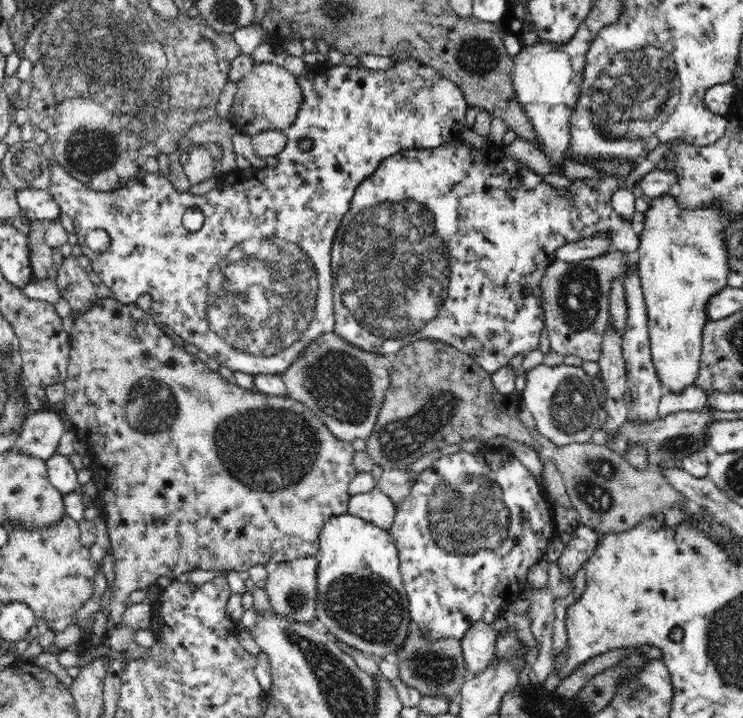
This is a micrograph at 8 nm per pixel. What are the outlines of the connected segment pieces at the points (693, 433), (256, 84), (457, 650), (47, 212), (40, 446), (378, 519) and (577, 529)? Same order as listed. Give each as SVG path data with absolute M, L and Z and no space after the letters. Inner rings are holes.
M707 404L700 412L680 410L680 412L672 412L673 414L666 416L666 418L659 418L648 424L642 422L634 422L633 424L633 422L628 421L624 426L619 428L613 439L610 439L610 435L602 428L596 429L591 436L591 443L598 446L605 446L621 457L628 452L630 446L641 444L647 450L647 459L650 468L656 467L660 462L666 464L680 462L685 456L707 448L707 444L705 443L705 434L707 432L705 430L712 422L716 422L713 419L713 414L711 414L713 411L715 411L715 408Z
M254 62L252 70L237 83L237 91L231 106L231 114L235 117L238 131L254 136L266 129L285 130L294 122L303 94L297 77L276 62Z
M412 622L404 646L394 652L393 659L398 664L398 672L402 683L418 690L422 697L444 697L448 701L457 701L462 686L469 674L461 648L461 641L456 638L442 638L431 641Z
M26 189L15 191L18 205L26 214L28 220L34 219L42 222L58 220L61 215L60 206L49 191Z
M40 411L26 419L15 444L10 448L47 461L57 453L62 434L68 430L66 419L57 411Z
M380 489L351 495L347 504L347 513L360 517L386 531L391 529L396 514L395 503Z
M584 524L573 527L565 540L565 547L557 564L566 579L574 579L574 575L580 567L584 567L587 560L594 554L598 546L596 530Z

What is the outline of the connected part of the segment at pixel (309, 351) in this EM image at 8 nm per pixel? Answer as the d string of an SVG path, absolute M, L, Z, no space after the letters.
M332 332L321 334L280 374L292 400L305 404L340 440L368 438L391 382L392 361L387 355L364 351Z

